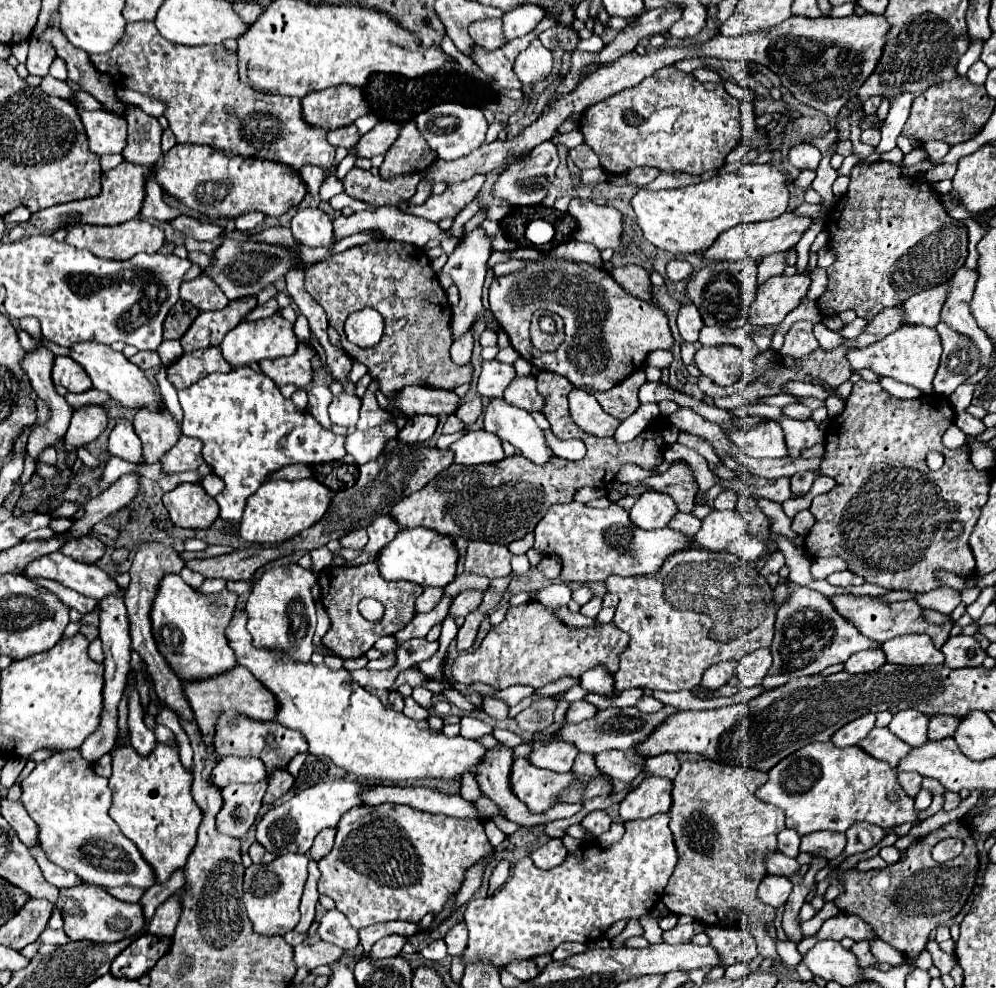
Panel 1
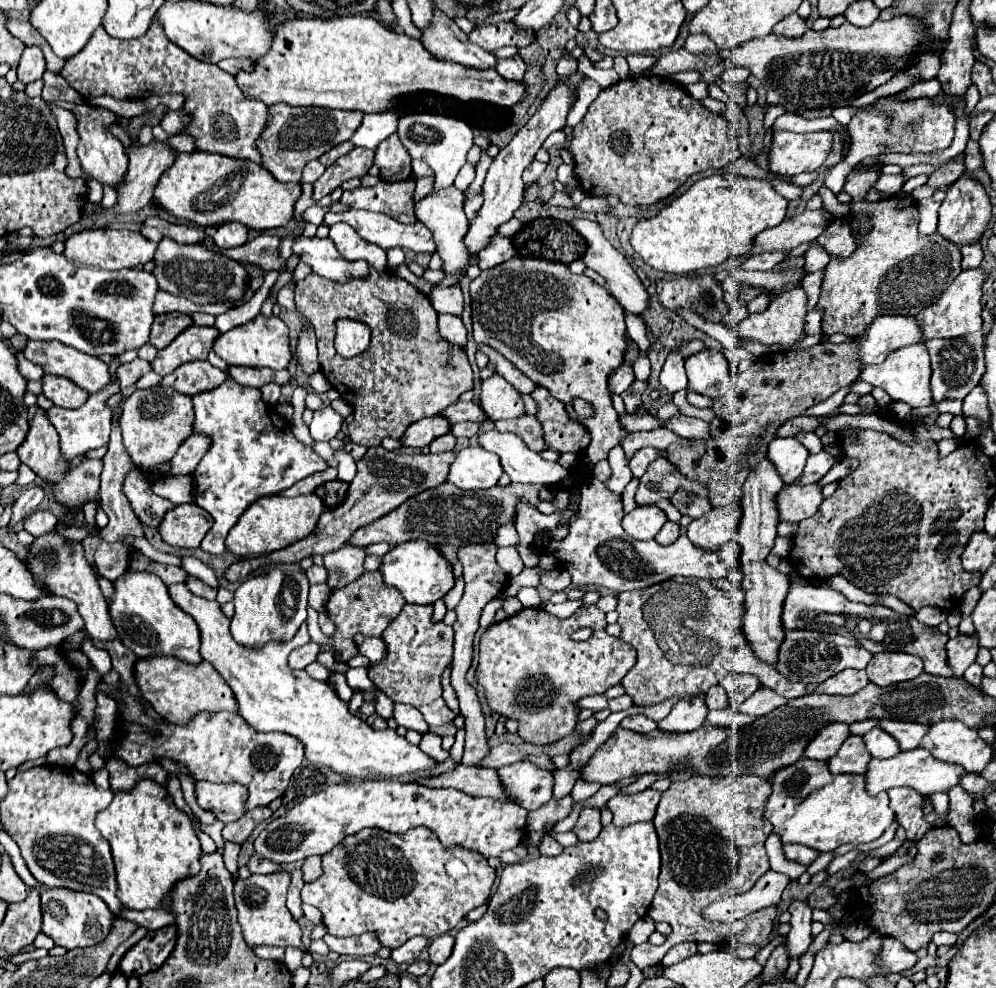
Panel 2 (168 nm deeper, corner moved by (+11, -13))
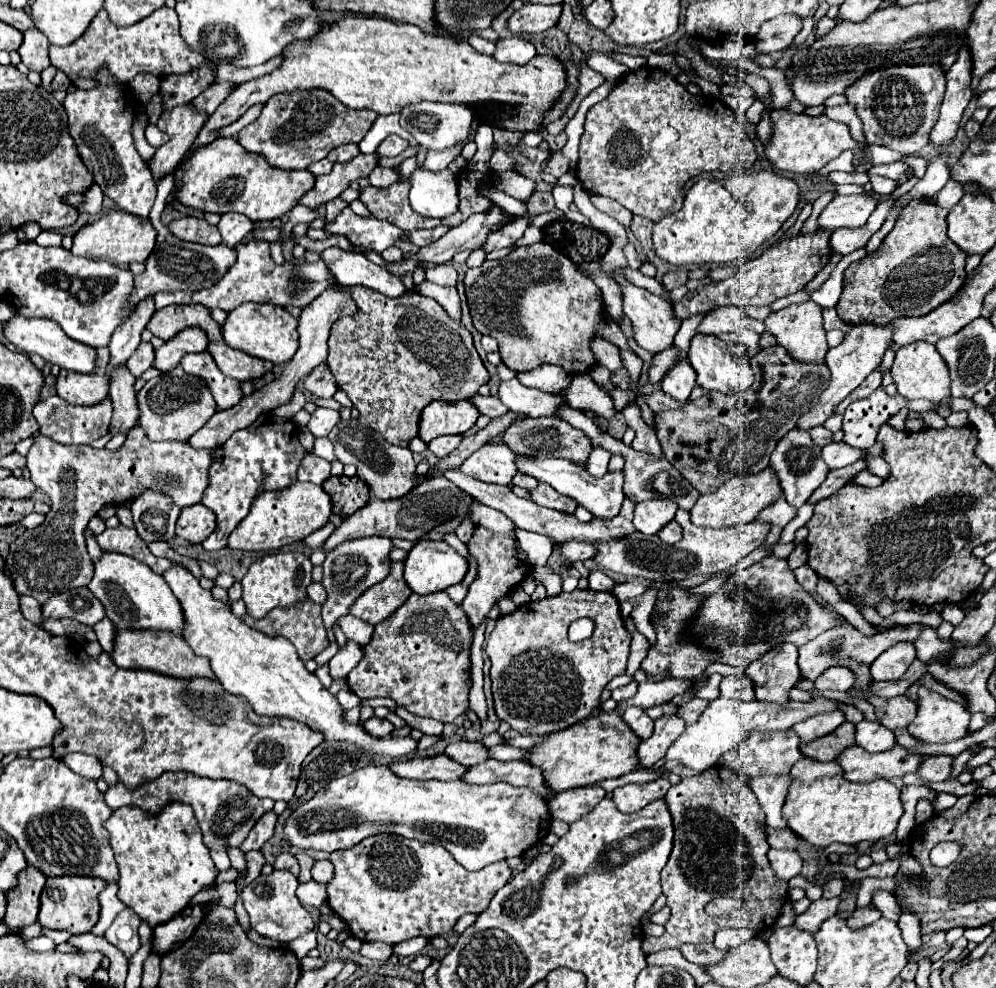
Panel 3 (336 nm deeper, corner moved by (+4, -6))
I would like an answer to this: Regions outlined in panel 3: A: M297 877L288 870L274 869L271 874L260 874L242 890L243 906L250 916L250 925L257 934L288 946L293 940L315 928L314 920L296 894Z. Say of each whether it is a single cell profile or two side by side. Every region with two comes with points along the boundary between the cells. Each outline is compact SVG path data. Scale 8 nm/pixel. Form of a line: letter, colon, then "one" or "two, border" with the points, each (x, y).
A: one

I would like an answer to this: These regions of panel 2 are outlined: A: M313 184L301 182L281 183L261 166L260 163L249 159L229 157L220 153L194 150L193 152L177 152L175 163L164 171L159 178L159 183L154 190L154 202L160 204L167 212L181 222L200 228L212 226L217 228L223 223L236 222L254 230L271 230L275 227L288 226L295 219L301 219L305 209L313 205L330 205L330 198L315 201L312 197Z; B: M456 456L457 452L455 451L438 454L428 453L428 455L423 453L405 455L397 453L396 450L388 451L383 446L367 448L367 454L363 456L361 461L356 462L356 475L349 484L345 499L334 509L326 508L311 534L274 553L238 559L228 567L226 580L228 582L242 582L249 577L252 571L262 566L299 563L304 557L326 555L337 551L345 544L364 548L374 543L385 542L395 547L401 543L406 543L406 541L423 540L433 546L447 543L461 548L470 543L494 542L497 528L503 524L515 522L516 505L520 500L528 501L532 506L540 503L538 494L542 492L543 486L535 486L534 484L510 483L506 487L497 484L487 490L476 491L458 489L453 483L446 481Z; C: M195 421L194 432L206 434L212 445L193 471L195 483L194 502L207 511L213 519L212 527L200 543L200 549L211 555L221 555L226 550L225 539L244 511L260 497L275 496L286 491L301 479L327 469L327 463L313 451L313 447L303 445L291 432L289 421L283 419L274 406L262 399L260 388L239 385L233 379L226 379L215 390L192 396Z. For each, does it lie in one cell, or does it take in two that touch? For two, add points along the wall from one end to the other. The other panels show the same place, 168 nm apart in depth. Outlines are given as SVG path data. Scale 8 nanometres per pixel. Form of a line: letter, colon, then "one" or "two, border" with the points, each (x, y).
A: two, border (301, 183), (301, 191), (292, 212), (294, 217)
B: two, border (445, 479), (436, 486), (407, 498), (374, 520), (359, 526), (348, 537), (347, 543)
C: one

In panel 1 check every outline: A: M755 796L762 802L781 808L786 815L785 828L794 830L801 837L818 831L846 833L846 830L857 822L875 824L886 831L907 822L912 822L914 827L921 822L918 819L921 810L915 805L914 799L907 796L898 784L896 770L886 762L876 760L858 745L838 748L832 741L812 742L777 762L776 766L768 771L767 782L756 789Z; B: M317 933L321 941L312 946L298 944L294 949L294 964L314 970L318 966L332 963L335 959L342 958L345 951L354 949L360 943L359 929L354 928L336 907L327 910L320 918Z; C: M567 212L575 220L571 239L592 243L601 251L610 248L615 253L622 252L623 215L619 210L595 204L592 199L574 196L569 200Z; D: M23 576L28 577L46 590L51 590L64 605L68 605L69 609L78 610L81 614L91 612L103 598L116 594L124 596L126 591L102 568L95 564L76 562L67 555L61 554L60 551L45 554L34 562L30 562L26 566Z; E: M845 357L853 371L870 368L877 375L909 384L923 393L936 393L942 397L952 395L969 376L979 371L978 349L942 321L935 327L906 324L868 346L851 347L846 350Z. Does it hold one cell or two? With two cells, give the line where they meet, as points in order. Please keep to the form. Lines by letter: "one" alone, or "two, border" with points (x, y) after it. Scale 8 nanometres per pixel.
A: one
B: two, border (321, 941), (338, 945), (344, 951)
C: one
D: two, border (31, 579), (40, 576), (60, 581), (64, 585), (88, 597), (92, 597), (98, 602)
E: two, border (935, 326), (942, 350), (931, 381), (933, 392)

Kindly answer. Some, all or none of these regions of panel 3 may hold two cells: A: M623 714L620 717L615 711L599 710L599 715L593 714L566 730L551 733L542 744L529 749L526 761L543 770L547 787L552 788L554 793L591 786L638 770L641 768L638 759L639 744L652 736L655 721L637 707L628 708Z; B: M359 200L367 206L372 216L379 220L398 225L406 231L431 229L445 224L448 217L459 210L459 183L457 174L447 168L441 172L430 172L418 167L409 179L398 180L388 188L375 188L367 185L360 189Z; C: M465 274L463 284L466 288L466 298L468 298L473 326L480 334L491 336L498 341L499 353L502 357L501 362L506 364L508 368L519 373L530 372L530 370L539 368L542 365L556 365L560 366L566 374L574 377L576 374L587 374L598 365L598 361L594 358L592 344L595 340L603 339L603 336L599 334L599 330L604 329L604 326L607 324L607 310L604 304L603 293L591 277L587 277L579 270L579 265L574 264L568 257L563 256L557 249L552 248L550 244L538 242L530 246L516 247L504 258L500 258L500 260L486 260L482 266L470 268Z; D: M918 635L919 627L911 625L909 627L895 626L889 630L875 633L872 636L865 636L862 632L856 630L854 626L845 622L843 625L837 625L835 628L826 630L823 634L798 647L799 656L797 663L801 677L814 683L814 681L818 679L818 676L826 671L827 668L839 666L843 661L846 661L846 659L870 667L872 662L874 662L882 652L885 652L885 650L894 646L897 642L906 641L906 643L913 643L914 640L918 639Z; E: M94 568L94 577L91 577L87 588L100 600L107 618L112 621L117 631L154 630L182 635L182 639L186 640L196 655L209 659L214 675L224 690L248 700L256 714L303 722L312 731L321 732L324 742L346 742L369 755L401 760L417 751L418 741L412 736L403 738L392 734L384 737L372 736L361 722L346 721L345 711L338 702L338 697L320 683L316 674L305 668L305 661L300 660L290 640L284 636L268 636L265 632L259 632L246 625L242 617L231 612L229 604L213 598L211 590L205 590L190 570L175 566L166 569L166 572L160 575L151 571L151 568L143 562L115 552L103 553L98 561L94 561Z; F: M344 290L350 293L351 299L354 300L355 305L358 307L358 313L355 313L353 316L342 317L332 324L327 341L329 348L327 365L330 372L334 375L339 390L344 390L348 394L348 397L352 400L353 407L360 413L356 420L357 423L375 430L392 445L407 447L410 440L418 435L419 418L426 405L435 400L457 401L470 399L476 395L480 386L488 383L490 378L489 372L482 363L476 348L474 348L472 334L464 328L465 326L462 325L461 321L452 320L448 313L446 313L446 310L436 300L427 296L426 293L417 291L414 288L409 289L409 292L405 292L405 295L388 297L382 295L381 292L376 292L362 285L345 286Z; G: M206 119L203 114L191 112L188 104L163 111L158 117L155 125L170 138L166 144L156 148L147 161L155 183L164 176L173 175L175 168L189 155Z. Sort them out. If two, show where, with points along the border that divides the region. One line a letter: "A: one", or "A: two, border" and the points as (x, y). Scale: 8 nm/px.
A: two, border (620, 717), (635, 734), (643, 739)
B: two, border (409, 179), (408, 200), (410, 206), (421, 215), (442, 218), (444, 220)
C: one
D: one
E: two, border (163, 575), (162, 578), (178, 600), (185, 618), (186, 625), (181, 634)
F: one
G: one

